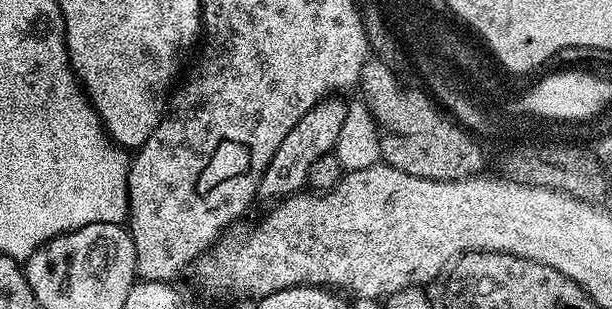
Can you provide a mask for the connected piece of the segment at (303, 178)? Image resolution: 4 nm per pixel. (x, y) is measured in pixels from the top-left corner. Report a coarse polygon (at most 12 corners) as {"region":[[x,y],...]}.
{"region":[[320,100],[277,146],[259,179],[278,202],[308,187],[335,151],[347,107]]}

